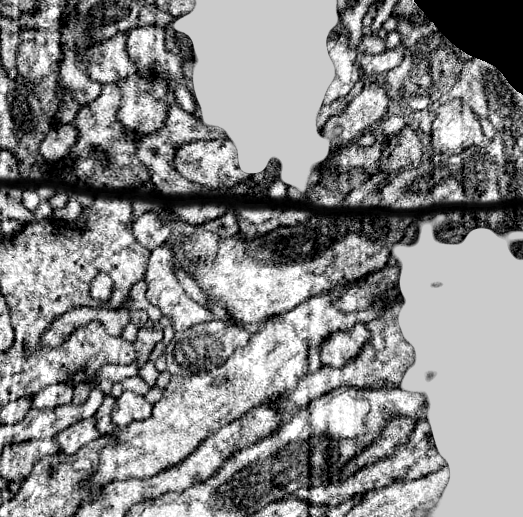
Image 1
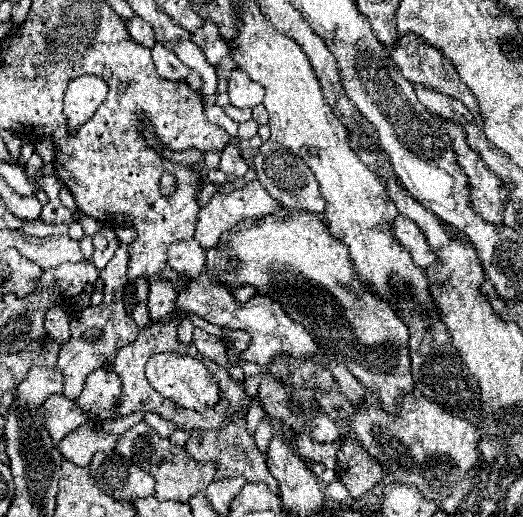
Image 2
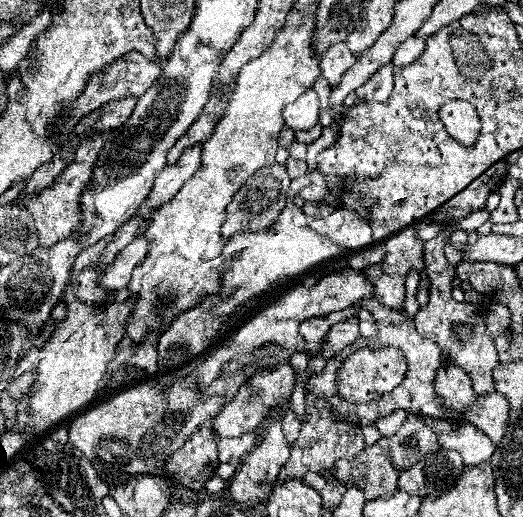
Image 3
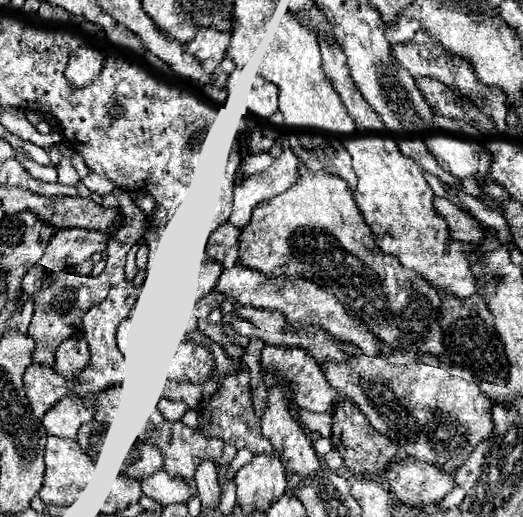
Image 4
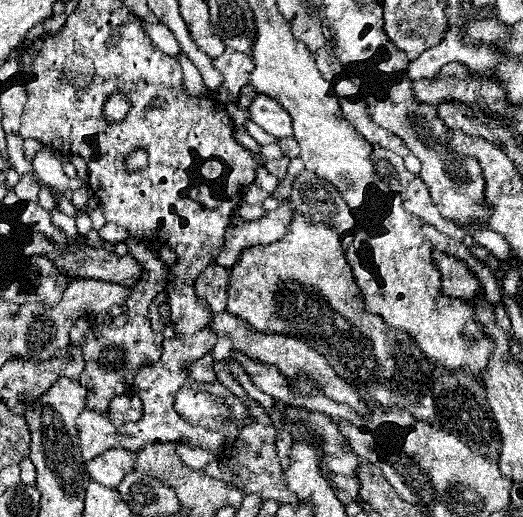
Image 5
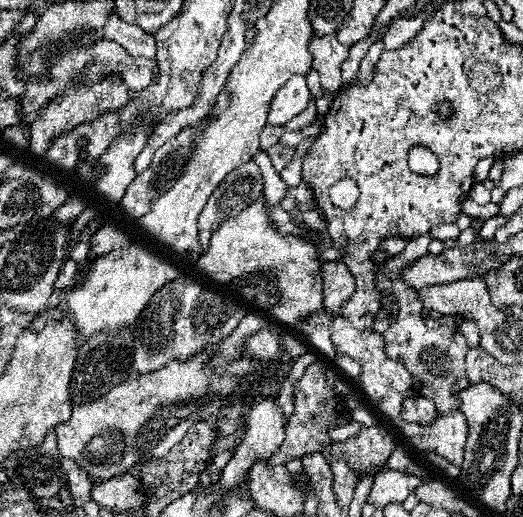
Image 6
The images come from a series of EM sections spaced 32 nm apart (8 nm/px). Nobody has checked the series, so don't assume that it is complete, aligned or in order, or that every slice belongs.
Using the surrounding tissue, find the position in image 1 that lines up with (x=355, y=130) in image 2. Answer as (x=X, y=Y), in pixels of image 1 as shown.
(x=248, y=427)

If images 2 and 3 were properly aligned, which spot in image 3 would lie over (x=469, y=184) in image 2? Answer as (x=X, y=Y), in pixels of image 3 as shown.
(x=75, y=202)

